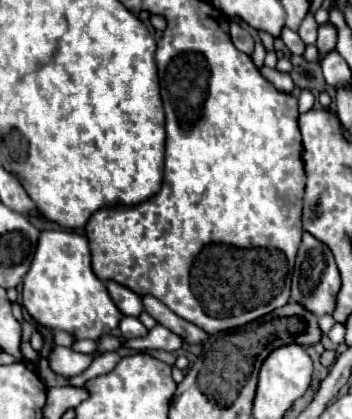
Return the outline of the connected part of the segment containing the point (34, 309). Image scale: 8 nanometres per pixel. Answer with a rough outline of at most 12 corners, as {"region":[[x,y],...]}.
{"region":[[41,233],[22,305],[41,327],[97,341],[123,317],[87,239]]}

